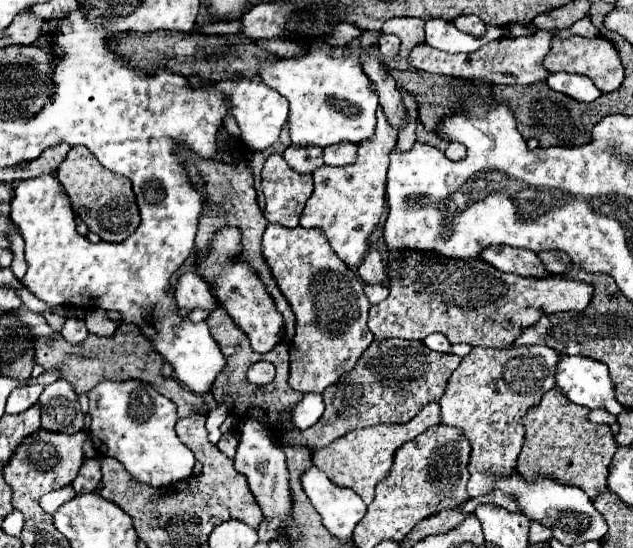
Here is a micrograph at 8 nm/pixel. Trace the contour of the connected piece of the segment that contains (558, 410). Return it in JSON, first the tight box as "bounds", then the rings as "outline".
{"bounds":[518,388,616,498],"outline":[[[552,388],[542,396],[542,402],[528,410],[524,418],[526,440],[522,452],[518,456],[518,472],[526,476],[526,480],[534,480],[534,476],[544,474],[558,484],[578,486],[590,498],[598,498],[606,490],[608,466],[616,452],[616,440],[606,424],[592,424],[588,420],[588,408],[566,400],[558,388]]]}

